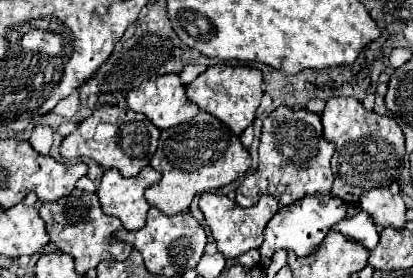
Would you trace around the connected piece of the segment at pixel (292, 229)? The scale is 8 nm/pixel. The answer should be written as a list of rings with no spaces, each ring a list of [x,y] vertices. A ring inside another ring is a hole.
[[[331,193],[315,195],[309,201],[301,199],[301,203],[293,203],[293,207],[281,207],[265,227],[265,241],[259,247],[259,253],[261,253],[261,257],[269,257],[269,259],[273,257],[273,253],[277,249],[289,249],[297,257],[311,255],[311,253],[307,253],[307,237],[309,239],[325,237],[335,223],[345,219],[345,215],[347,215],[347,203],[337,199]]]

